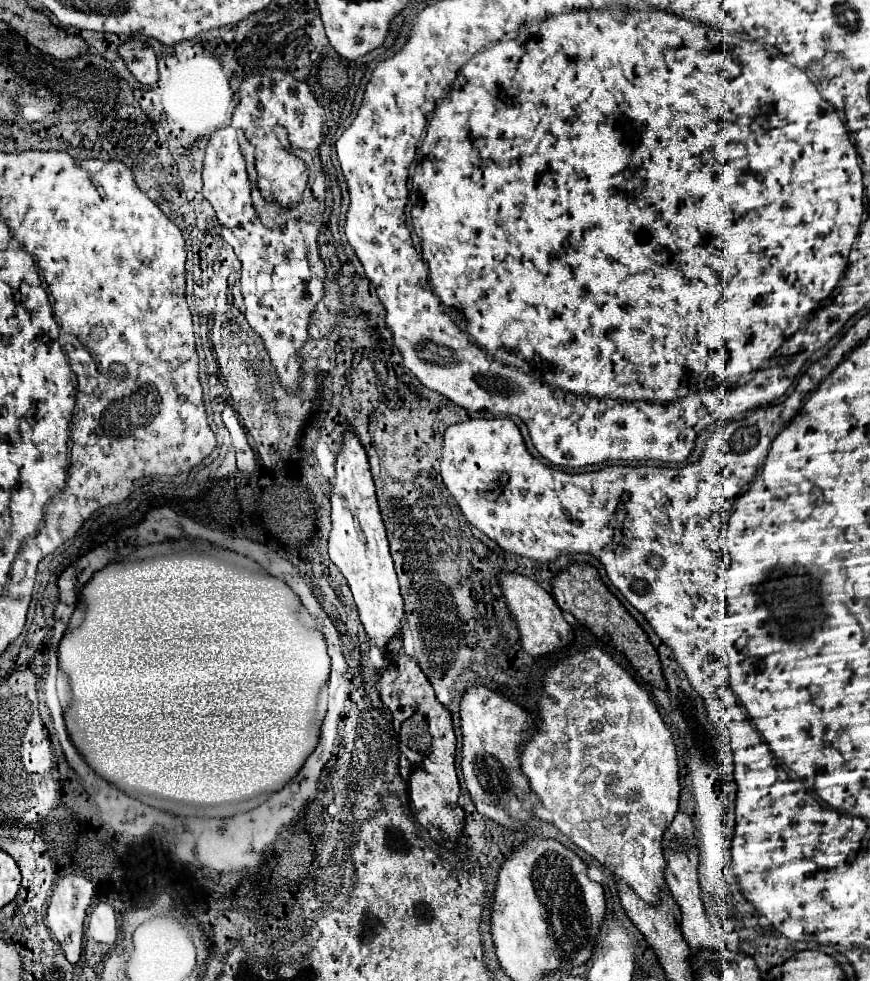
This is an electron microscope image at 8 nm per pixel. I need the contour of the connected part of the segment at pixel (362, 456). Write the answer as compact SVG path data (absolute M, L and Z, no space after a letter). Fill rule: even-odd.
M353 430L343 432L335 462L335 478L331 482L331 520L333 528L329 534L329 558L347 578L367 636L375 640L381 650L385 650L387 642L395 634L401 634L403 600L399 594L399 582L375 498L367 452Z

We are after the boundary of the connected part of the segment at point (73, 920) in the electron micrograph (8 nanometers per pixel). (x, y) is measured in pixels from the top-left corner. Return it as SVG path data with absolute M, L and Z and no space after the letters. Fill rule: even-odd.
M69 874L65 876L53 890L49 908L47 908L47 926L53 932L53 936L59 940L65 956L69 962L77 962L81 956L81 944L83 944L83 920L85 910L91 904L91 898L96 894L96 886L93 886L85 876Z

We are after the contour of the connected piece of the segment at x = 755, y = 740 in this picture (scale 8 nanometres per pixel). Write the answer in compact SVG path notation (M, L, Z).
M739 710L737 716L733 716L731 722L727 722L727 730L729 730L729 744L733 748L747 748L747 746L755 746L761 742L761 736L757 730L753 730L753 726L749 724L741 724L739 722L747 722L747 714L743 710Z

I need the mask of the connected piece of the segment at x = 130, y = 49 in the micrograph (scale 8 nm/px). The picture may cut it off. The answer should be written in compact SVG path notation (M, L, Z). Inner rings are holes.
M129 40L123 46L119 46L119 56L131 70L131 74L147 86L153 86L157 82L157 60L155 52L149 44L143 44L139 40Z

